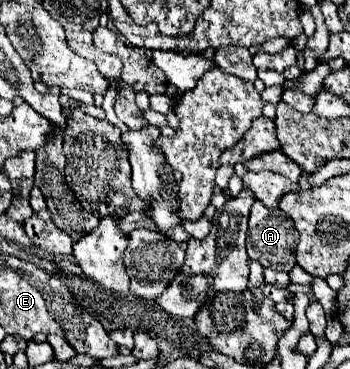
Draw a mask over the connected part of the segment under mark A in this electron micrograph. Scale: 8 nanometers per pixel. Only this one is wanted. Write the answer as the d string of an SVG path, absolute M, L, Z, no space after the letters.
M262 202L252 204L250 222L248 222L248 240L246 240L250 260L260 262L264 268L290 272L296 264L296 256L294 256L296 242L298 242L298 234L294 222L288 216L284 216L284 212L280 212L278 208L266 208L262 206Z

